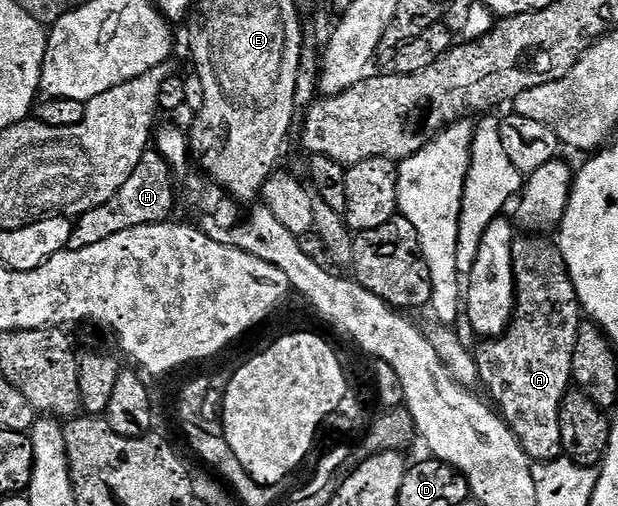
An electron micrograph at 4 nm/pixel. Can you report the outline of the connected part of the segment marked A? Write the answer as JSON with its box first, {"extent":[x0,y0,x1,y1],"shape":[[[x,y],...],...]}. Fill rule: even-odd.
{"extent":[475,236,583,462],"shape":[[[517,236],[513,239],[513,279],[517,296],[513,304],[513,319],[510,320],[509,326],[505,333],[499,338],[490,338],[480,343],[481,347],[475,350],[477,360],[477,376],[480,385],[485,385],[487,393],[493,397],[492,405],[499,411],[501,418],[507,423],[509,429],[514,433],[522,450],[528,455],[530,461],[548,462],[562,455],[561,440],[559,433],[559,412],[561,411],[561,402],[571,388],[571,379],[573,369],[571,368],[571,356],[575,352],[575,336],[583,321],[583,311],[580,302],[577,301],[577,293],[573,287],[573,281],[569,275],[567,264],[561,255],[560,245],[556,241],[548,242],[550,239],[545,236]]]}

